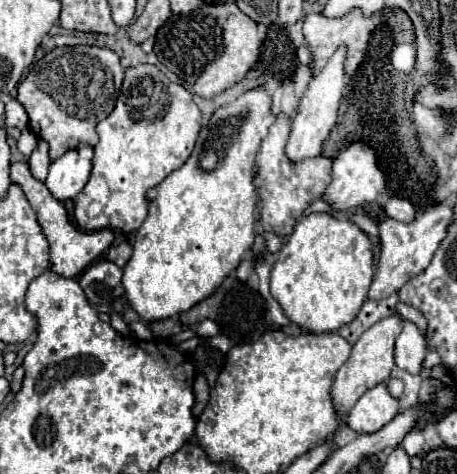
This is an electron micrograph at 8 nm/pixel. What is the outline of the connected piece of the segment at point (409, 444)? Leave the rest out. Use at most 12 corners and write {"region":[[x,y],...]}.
{"region":[[410,431],[400,447],[408,457],[424,451],[424,437],[420,431]]}

